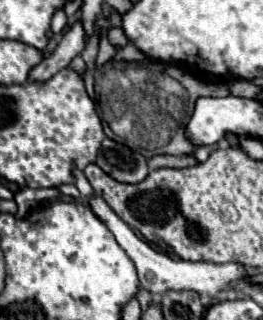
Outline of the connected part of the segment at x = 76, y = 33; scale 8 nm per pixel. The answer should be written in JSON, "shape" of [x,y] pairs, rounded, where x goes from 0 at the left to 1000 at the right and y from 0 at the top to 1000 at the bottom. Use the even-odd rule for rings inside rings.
{"shape":[[[289,72],[236,116],[236,128],[205,153],[205,166],[190,178],[175,178],[175,191],[160,191],[160,197],[144,197],[137,209],[114,216],[114,234],[106,234],[99,259],[167,259],[198,234],[213,234],[221,222],[259,209],[259,197],[289,172],[304,172],[312,159],[319,159],[319,91],[312,91],[312,72]]]}

